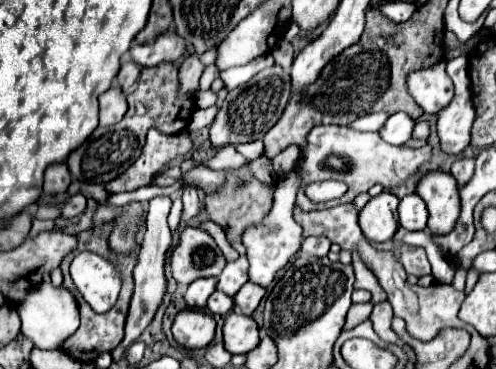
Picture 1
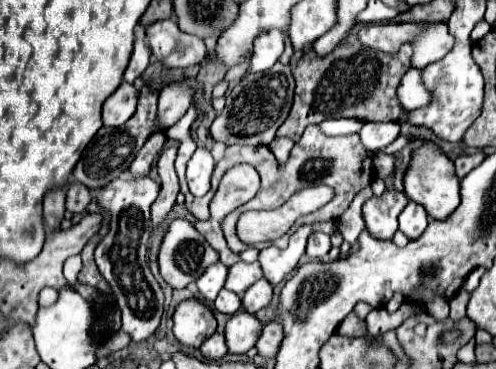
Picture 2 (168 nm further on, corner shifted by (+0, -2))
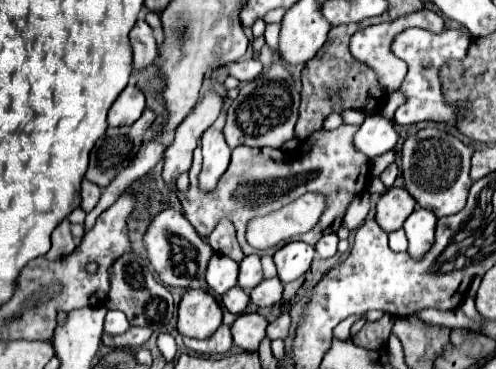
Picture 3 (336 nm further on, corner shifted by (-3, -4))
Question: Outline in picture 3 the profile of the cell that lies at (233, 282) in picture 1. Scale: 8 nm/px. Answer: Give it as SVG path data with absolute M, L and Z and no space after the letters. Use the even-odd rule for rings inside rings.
M248 255L248 257L244 257L242 263L240 263L238 285L240 285L246 293L250 293L262 279L264 279L264 275L262 275L260 255Z

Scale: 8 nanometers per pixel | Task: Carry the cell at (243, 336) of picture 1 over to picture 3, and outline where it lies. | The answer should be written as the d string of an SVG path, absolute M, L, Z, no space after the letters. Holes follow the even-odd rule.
M242 313L232 325L232 337L234 345L238 345L244 351L258 351L260 341L266 335L268 321L266 317L258 313Z

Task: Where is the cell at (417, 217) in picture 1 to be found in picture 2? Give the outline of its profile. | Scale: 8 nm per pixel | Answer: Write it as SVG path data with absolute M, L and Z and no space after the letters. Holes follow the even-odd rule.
M409 201L407 207L401 211L399 215L399 229L409 237L409 239L417 239L425 227L429 223L429 217L427 217L427 211L419 205L419 203L413 203Z

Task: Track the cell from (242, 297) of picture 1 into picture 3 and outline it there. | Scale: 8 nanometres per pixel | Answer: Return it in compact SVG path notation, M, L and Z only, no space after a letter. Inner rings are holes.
M278 277L272 279L264 279L260 285L256 285L250 293L252 303L256 303L258 307L270 307L274 303L278 303L282 299L282 281Z

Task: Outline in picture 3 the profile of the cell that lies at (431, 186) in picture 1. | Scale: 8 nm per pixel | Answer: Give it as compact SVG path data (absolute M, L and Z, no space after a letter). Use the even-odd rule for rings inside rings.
M426 127L410 135L402 147L402 175L408 193L420 207L430 209L436 217L458 213L466 205L466 197L472 185L472 179L468 175L472 153L472 147L436 127Z

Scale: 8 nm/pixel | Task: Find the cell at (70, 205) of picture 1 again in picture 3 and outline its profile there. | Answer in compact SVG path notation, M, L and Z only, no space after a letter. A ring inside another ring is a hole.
M84 181L84 183L82 183L82 205L80 205L80 207L82 207L86 213L90 213L90 211L96 207L100 195L102 195L102 189L100 189L96 183Z

